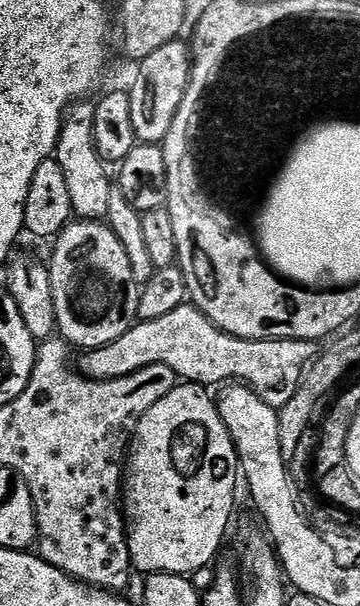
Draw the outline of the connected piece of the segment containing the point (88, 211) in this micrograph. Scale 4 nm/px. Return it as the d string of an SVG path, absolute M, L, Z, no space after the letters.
M79 100L66 112L62 119L62 131L58 137L56 157L60 168L64 168L64 181L68 184L68 196L72 196L72 208L82 220L102 220L108 212L108 203L116 188L109 174L107 163L96 152L94 139L94 107L90 100Z

